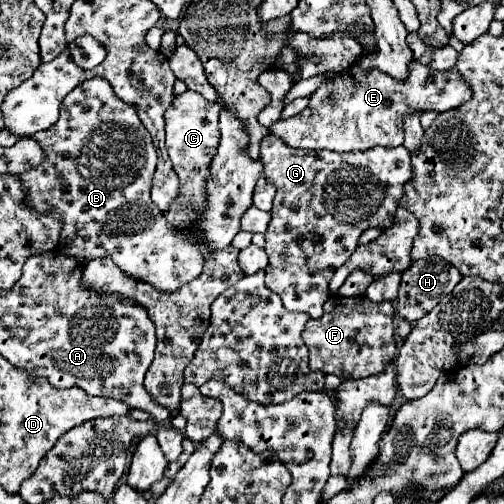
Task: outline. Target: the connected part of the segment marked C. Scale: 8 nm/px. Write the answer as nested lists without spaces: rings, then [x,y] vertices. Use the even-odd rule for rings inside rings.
[[[182,92],[174,96],[170,108],[164,114],[166,120],[166,148],[168,156],[174,164],[174,170],[180,178],[180,196],[172,206],[164,212],[168,222],[174,226],[194,226],[194,220],[202,220],[202,206],[206,200],[206,190],[204,190],[204,180],[208,178],[208,166],[210,160],[216,152],[220,132],[218,132],[218,112],[220,104],[218,102],[206,102],[202,94],[198,92]]]

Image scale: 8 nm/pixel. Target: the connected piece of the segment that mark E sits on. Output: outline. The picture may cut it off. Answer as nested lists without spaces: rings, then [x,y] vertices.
[[[416,60],[408,64],[408,78],[404,82],[380,72],[378,68],[362,70],[352,62],[344,72],[324,78],[318,90],[312,92],[308,106],[286,120],[270,126],[270,132],[282,138],[292,148],[316,148],[332,152],[370,150],[374,146],[400,146],[404,142],[404,118],[414,112],[446,112],[458,108],[472,98],[470,86],[458,76],[456,68],[438,72]]]

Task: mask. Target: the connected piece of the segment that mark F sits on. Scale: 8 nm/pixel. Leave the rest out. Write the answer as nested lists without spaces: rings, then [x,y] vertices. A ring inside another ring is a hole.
[[[334,296],[324,304],[324,314],[308,320],[302,340],[310,352],[310,368],[324,374],[336,374],[344,380],[382,374],[396,356],[394,340],[394,304],[370,302],[366,296]]]

